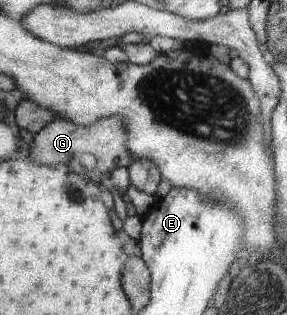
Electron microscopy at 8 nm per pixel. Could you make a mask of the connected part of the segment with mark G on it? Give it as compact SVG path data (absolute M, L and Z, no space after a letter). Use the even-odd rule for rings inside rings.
M119 116L103 118L97 124L91 126L77 126L71 120L52 120L51 124L45 125L39 133L35 135L31 144L29 158L38 165L69 165L82 177L85 176L95 182L107 182L108 174L119 167L128 167L134 158L127 152L126 134L123 130L123 122ZM83 154L93 154L96 158L96 167L92 170L85 169L79 163L79 158Z

